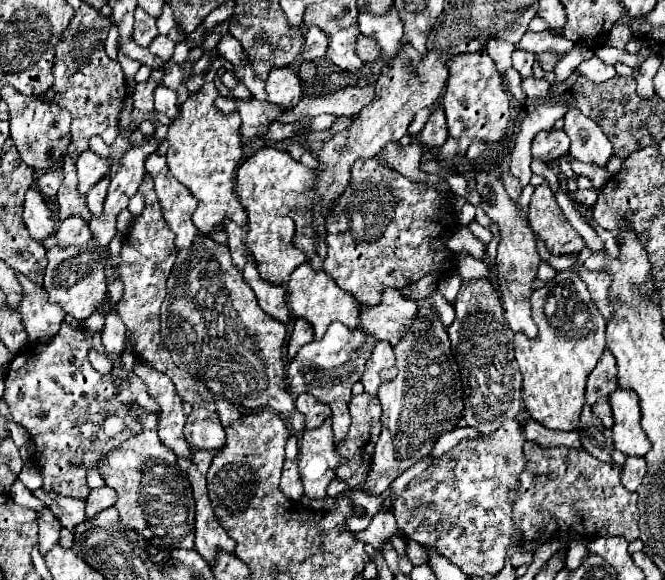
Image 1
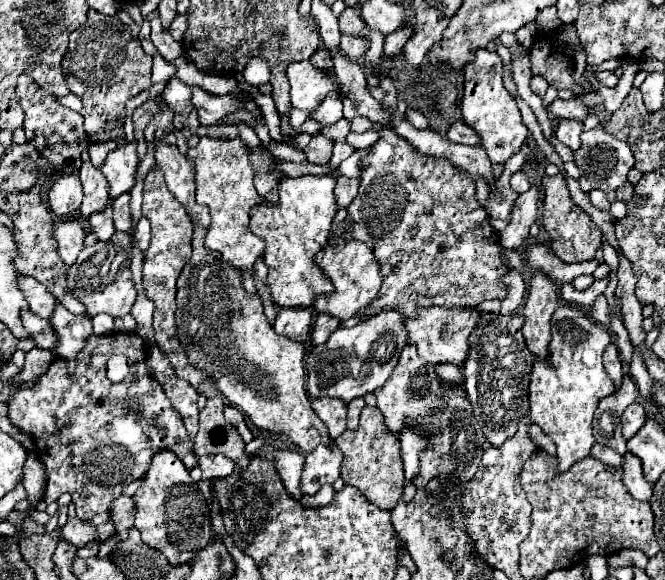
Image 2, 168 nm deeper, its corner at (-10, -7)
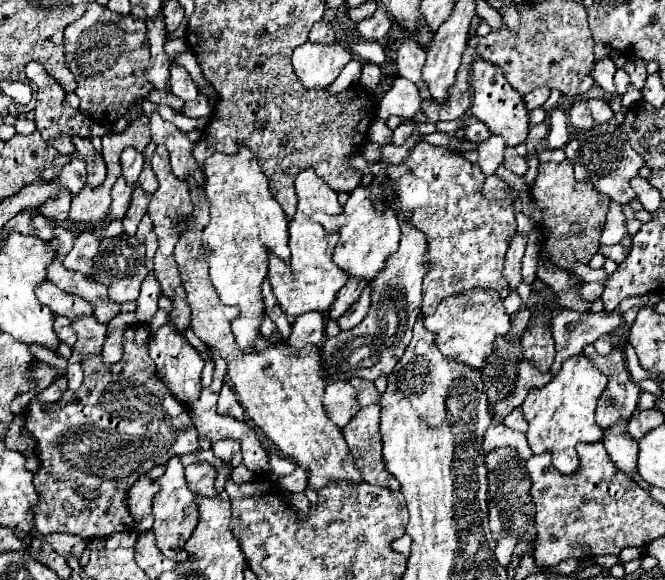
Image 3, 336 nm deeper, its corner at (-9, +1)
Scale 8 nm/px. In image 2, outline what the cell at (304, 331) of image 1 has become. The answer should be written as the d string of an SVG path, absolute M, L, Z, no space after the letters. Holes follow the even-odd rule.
M317 316L311 344L313 344L313 346L323 344L337 328L339 328L339 320L335 320L335 316Z

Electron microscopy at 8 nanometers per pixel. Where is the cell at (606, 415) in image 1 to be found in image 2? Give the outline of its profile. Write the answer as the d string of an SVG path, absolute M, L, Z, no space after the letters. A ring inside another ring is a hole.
M631 404L625 412L623 412L623 416L621 416L621 422L623 422L623 436L629 440L631 436L635 436L635 432L639 432L639 428L641 428L641 424L645 424L645 420L647 420L647 412L645 412L645 408L641 406L641 404Z

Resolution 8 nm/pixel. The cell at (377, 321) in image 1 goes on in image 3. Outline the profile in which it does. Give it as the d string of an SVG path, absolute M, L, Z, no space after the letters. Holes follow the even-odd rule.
M472 288L444 298L438 304L436 312L432 316L426 316L422 322L426 330L436 334L434 344L444 356L454 358L470 368L480 368L494 348L496 336L510 330L510 316L504 312L500 294L488 288Z

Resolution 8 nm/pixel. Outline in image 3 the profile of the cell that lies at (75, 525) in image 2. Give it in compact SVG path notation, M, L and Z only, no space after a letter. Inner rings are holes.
M60 532L60 534L48 534L48 536L42 536L46 538L46 542L52 544L52 548L62 554L62 556L68 556L68 554L74 554L80 558L84 546L86 546L86 540L82 540L80 536L74 536L74 534L66 534L66 532Z

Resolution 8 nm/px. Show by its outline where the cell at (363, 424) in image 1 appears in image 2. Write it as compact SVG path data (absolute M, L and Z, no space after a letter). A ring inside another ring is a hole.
M367 406L361 412L361 420L357 430L349 434L341 434L335 440L335 446L343 452L341 462L341 478L345 484L351 484L361 490L361 494L383 510L393 510L399 498L403 496L405 480L403 480L403 462L399 450L399 438L391 434L383 424L383 414L377 406Z

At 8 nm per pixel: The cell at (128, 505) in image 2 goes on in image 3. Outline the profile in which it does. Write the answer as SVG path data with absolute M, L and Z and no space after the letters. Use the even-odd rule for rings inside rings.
M140 478L132 484L132 488L128 490L128 510L134 518L134 528L136 532L146 532L152 528L152 512L150 512L150 504L152 504L152 496L158 490L156 484L152 484L152 480L148 478Z

